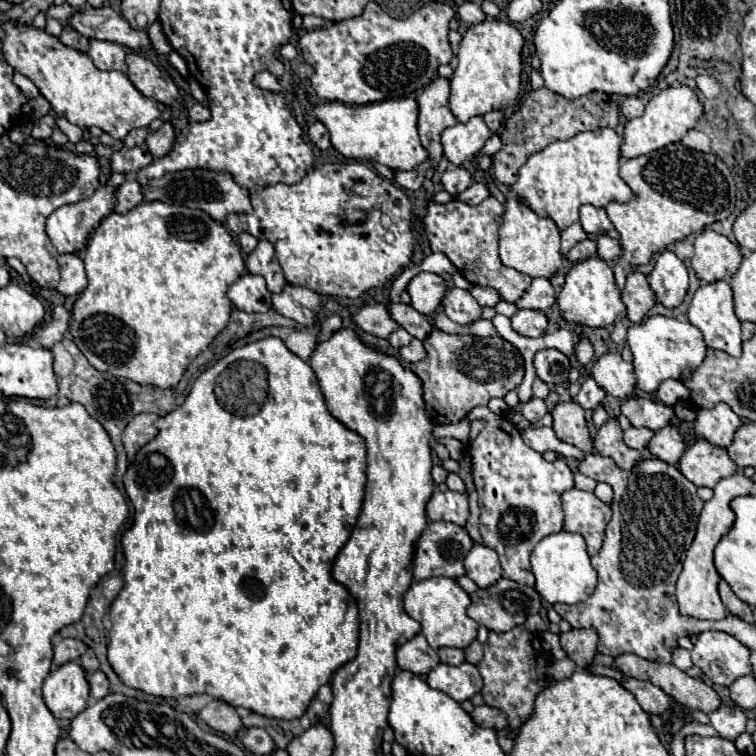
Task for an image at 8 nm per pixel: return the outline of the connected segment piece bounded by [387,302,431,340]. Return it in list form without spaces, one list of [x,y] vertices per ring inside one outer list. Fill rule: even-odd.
[[[389,302],[387,304],[387,312],[391,312],[391,318],[401,326],[405,328],[413,338],[417,340],[425,340],[427,334],[431,332],[431,322],[427,320],[427,316],[419,314],[413,306],[409,304],[403,304],[403,302]]]

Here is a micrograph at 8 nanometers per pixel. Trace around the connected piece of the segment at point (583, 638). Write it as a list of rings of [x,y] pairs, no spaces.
[[[569,630],[561,634],[561,646],[581,670],[587,670],[597,652],[597,632],[595,630]]]

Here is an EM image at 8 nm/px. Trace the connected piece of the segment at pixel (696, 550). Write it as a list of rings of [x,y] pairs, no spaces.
[[[735,472],[723,480],[719,480],[719,484],[713,488],[713,498],[705,502],[701,514],[699,514],[699,522],[697,522],[697,534],[695,540],[691,544],[691,548],[687,550],[687,558],[683,562],[683,570],[679,574],[677,580],[677,602],[679,602],[679,612],[693,616],[693,618],[705,618],[705,620],[721,620],[727,616],[727,608],[723,608],[723,602],[719,600],[719,592],[717,592],[717,584],[719,584],[719,572],[715,568],[713,562],[713,550],[717,546],[717,542],[727,536],[727,532],[731,530],[731,524],[735,522],[735,512],[731,510],[731,500],[737,496],[747,496],[753,492],[755,482],[751,478],[747,478],[741,472]]]

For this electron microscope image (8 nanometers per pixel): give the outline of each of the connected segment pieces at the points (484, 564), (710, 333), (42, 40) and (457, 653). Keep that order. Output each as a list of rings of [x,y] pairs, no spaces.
[[[475,544],[465,556],[465,572],[479,588],[489,588],[503,574],[499,566],[499,554],[485,544]]]
[[[713,282],[713,284],[703,284],[687,310],[687,318],[693,326],[697,326],[705,338],[707,348],[723,350],[729,356],[739,358],[741,356],[741,322],[733,312],[733,294],[731,286],[727,282]]]
[[[5,22],[1,26],[1,30],[5,32],[5,36],[1,40],[3,42],[5,60],[13,66],[13,70],[17,70],[23,76],[27,76],[39,88],[39,92],[49,100],[49,104],[55,110],[55,114],[67,118],[71,124],[77,124],[81,128],[97,126],[103,132],[111,134],[115,140],[123,140],[131,130],[135,130],[135,128],[149,128],[149,124],[155,118],[161,116],[161,112],[157,108],[157,102],[153,98],[143,96],[129,82],[127,74],[97,70],[87,54],[81,54],[81,52],[77,52],[73,48],[63,46],[57,38],[49,36],[45,30],[35,30],[33,26],[15,26],[15,24],[9,24],[9,22]]]
[[[439,648],[437,654],[439,654],[441,662],[451,664],[451,666],[459,666],[459,664],[463,664],[463,660],[465,660],[463,650],[459,650],[459,648]]]

